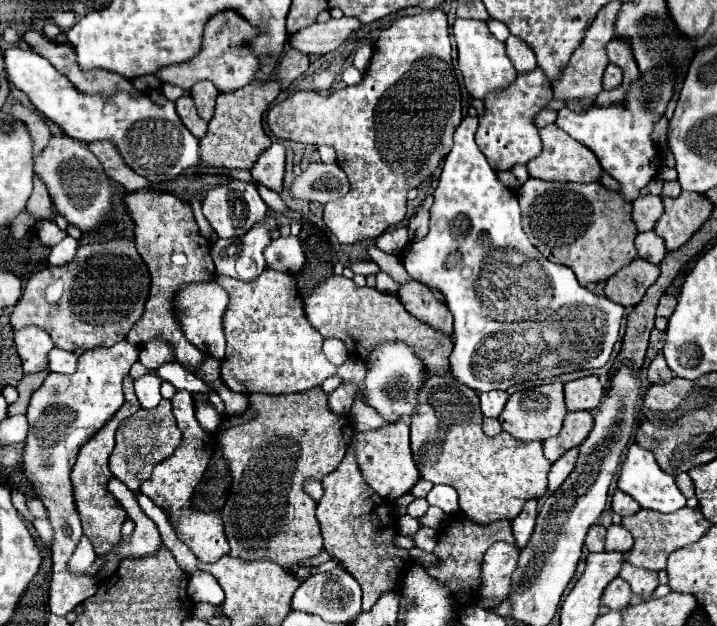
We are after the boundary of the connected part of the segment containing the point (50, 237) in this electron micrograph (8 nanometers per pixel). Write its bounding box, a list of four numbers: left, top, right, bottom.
[36,220,66,246]

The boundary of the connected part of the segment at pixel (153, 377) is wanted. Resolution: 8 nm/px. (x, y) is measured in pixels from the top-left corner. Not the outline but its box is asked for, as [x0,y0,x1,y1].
[134,372,162,408]

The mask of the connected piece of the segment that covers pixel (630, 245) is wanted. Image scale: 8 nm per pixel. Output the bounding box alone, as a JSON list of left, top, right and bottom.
[518,178,638,286]

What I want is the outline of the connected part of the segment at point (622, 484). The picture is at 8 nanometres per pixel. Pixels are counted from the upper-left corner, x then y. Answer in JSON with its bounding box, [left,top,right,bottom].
[618,444,686,512]

